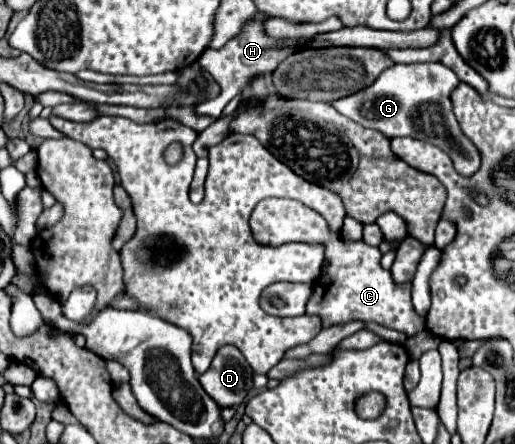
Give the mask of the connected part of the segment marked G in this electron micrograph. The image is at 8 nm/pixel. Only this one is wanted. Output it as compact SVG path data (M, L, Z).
M433 62L393 64L377 78L377 82L373 82L373 86L347 98L335 100L333 106L343 116L365 128L379 130L389 140L397 136L413 136L427 140L437 148L443 148L443 152L453 160L455 170L463 176L471 176L481 166L481 154L477 152L477 146L461 132L459 122L453 114L451 94L457 86L459 78L447 66Z

